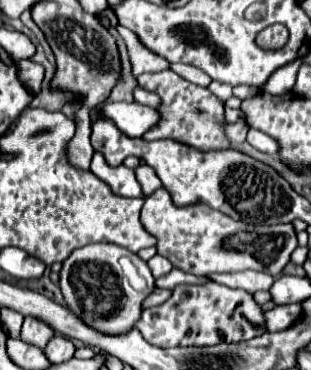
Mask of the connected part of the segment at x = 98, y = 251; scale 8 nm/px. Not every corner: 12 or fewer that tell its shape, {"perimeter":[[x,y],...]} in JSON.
{"perimeter":[[114,243],[74,249],[62,263],[60,289],[70,311],[102,333],[134,327],[140,303]]}

